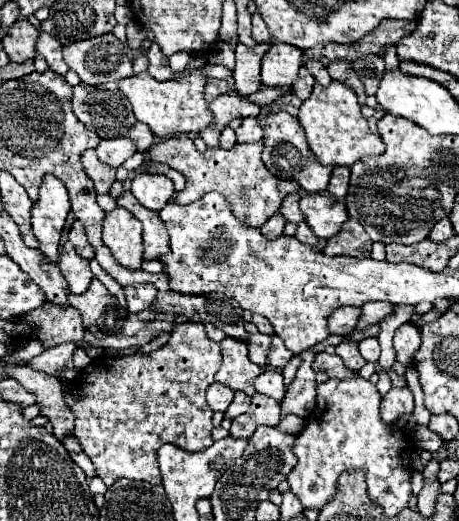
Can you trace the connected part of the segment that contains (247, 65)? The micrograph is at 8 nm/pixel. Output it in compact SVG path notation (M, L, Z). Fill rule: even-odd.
M238 43L236 47L236 67L234 67L234 87L240 97L248 97L256 93L262 85L260 81L260 61L270 45L256 45L256 47L246 47Z

